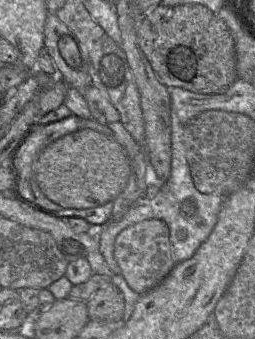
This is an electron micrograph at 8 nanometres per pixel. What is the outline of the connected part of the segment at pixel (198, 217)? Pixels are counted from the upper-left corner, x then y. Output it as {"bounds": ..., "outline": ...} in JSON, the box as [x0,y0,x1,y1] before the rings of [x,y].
{"bounds":[95,111,225,322],"outline":[[[171,111],[171,173],[162,184],[157,196],[148,200],[145,196],[129,209],[120,218],[110,219],[101,228],[95,229],[99,240],[99,251],[113,272],[111,282],[124,296],[124,314],[122,322],[127,322],[134,311],[140,294],[132,290],[123,276],[114,256],[114,243],[117,235],[125,228],[148,219],[159,219],[166,223],[169,229],[169,240],[172,246],[174,263],[190,259],[200,245],[209,237],[218,218],[225,197],[217,194],[203,194],[194,186],[190,169],[186,160],[186,151],[183,143],[184,125],[179,121],[175,112]]]}

